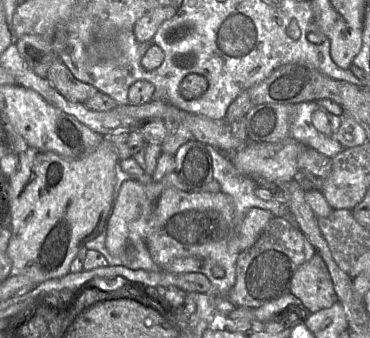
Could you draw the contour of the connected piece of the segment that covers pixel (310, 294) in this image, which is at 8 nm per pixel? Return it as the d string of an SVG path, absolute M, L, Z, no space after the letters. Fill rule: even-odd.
M315 254L294 271L290 292L301 300L302 305L310 313L326 309L338 300L328 268L319 254Z

